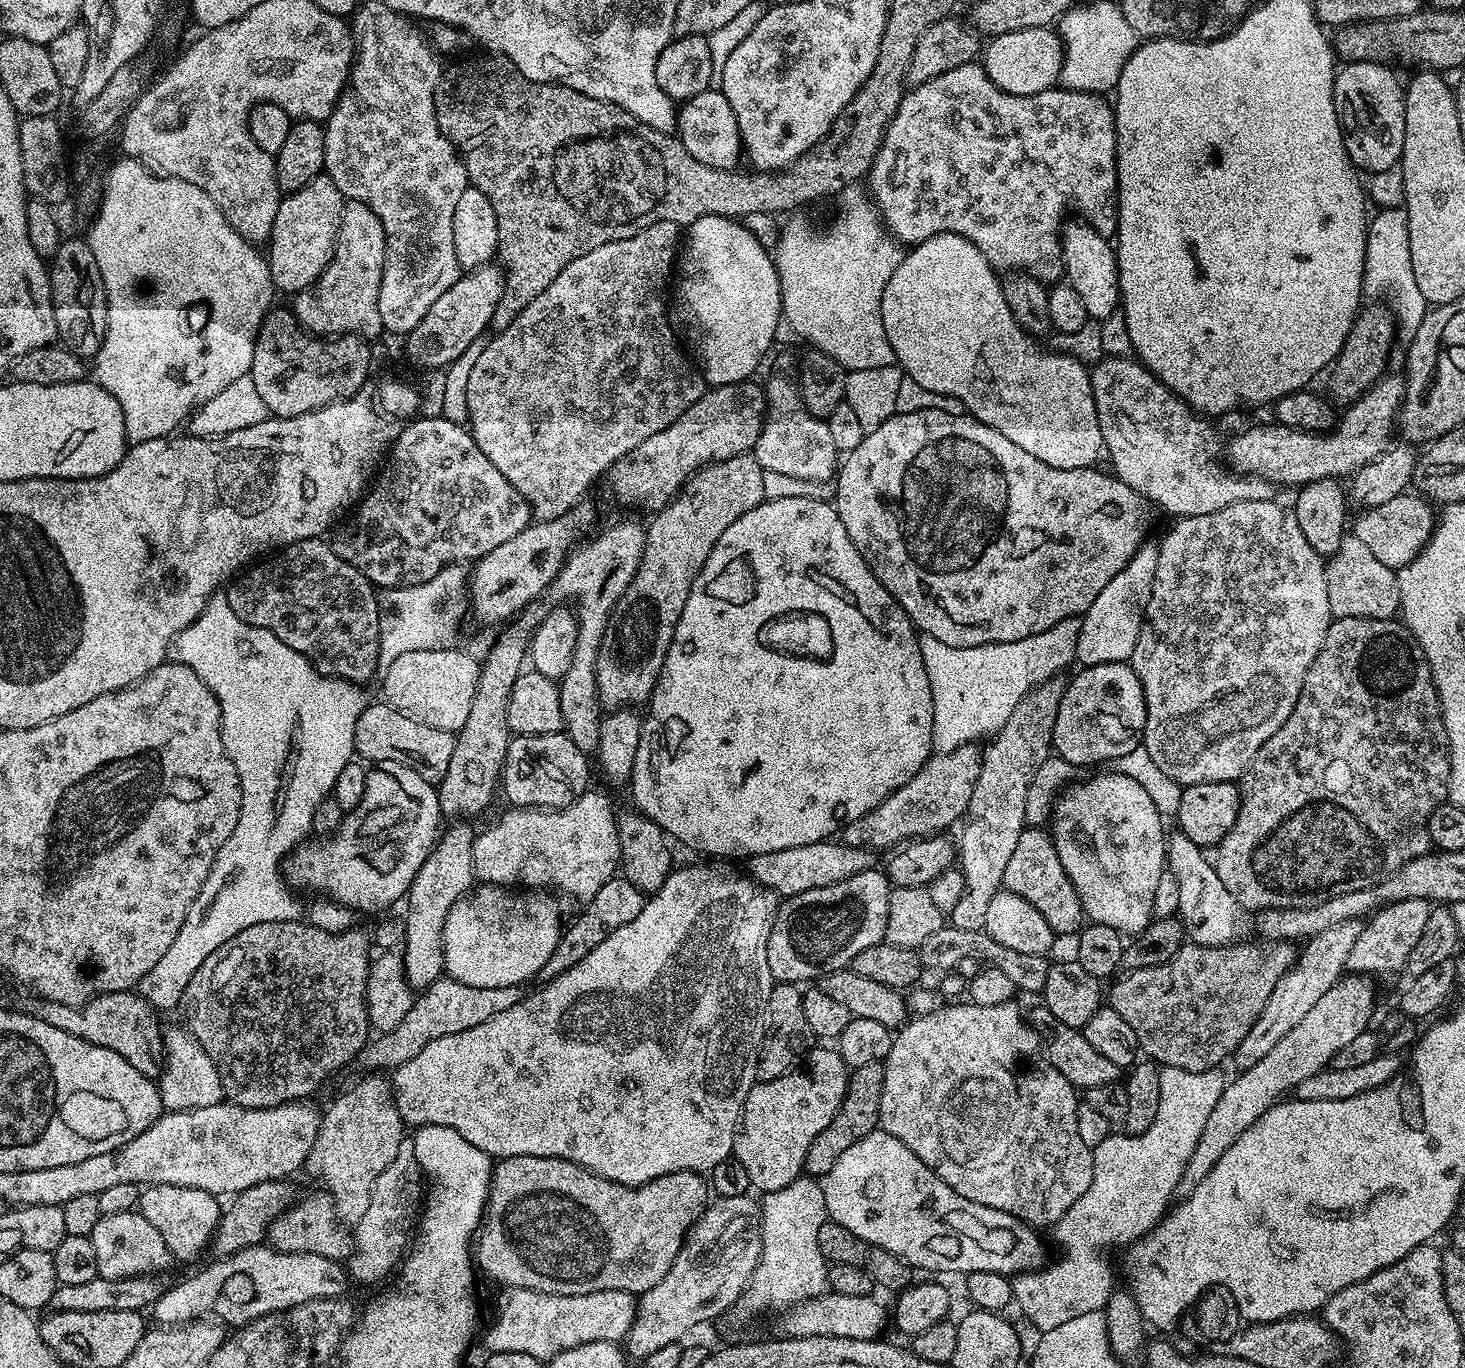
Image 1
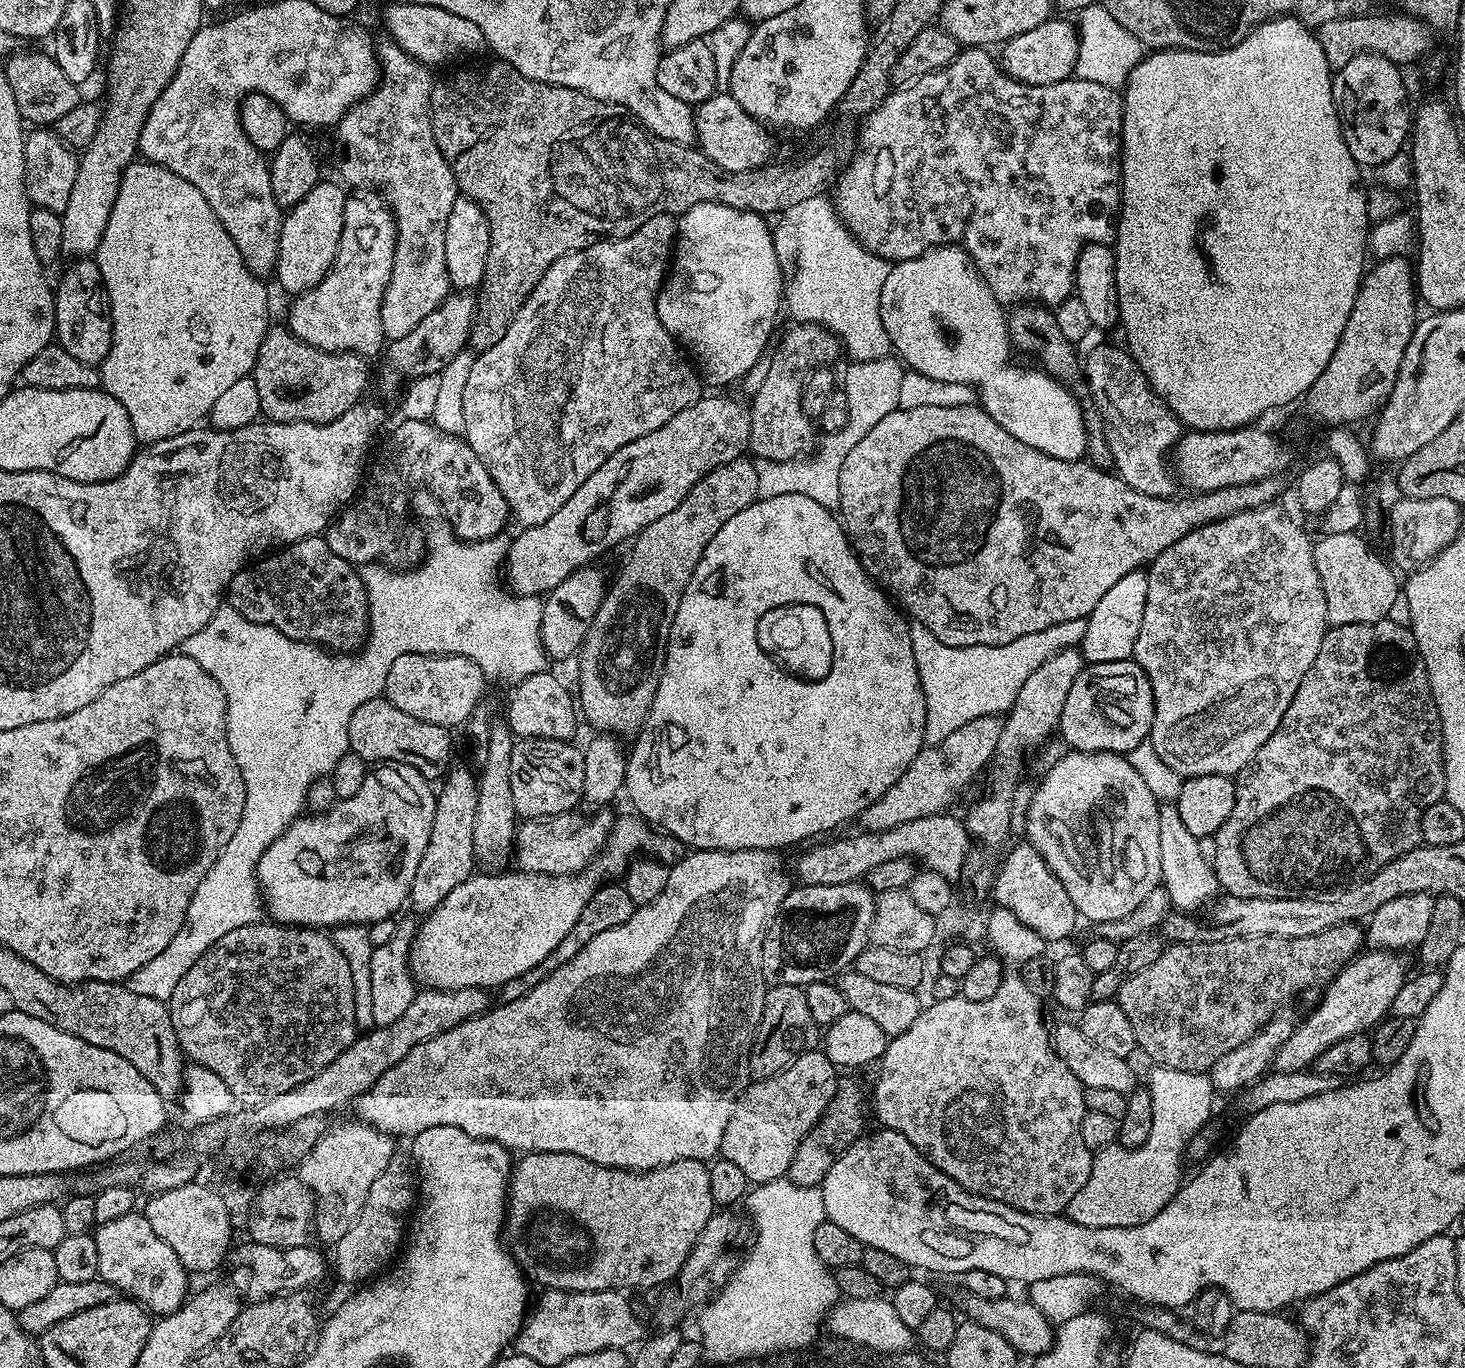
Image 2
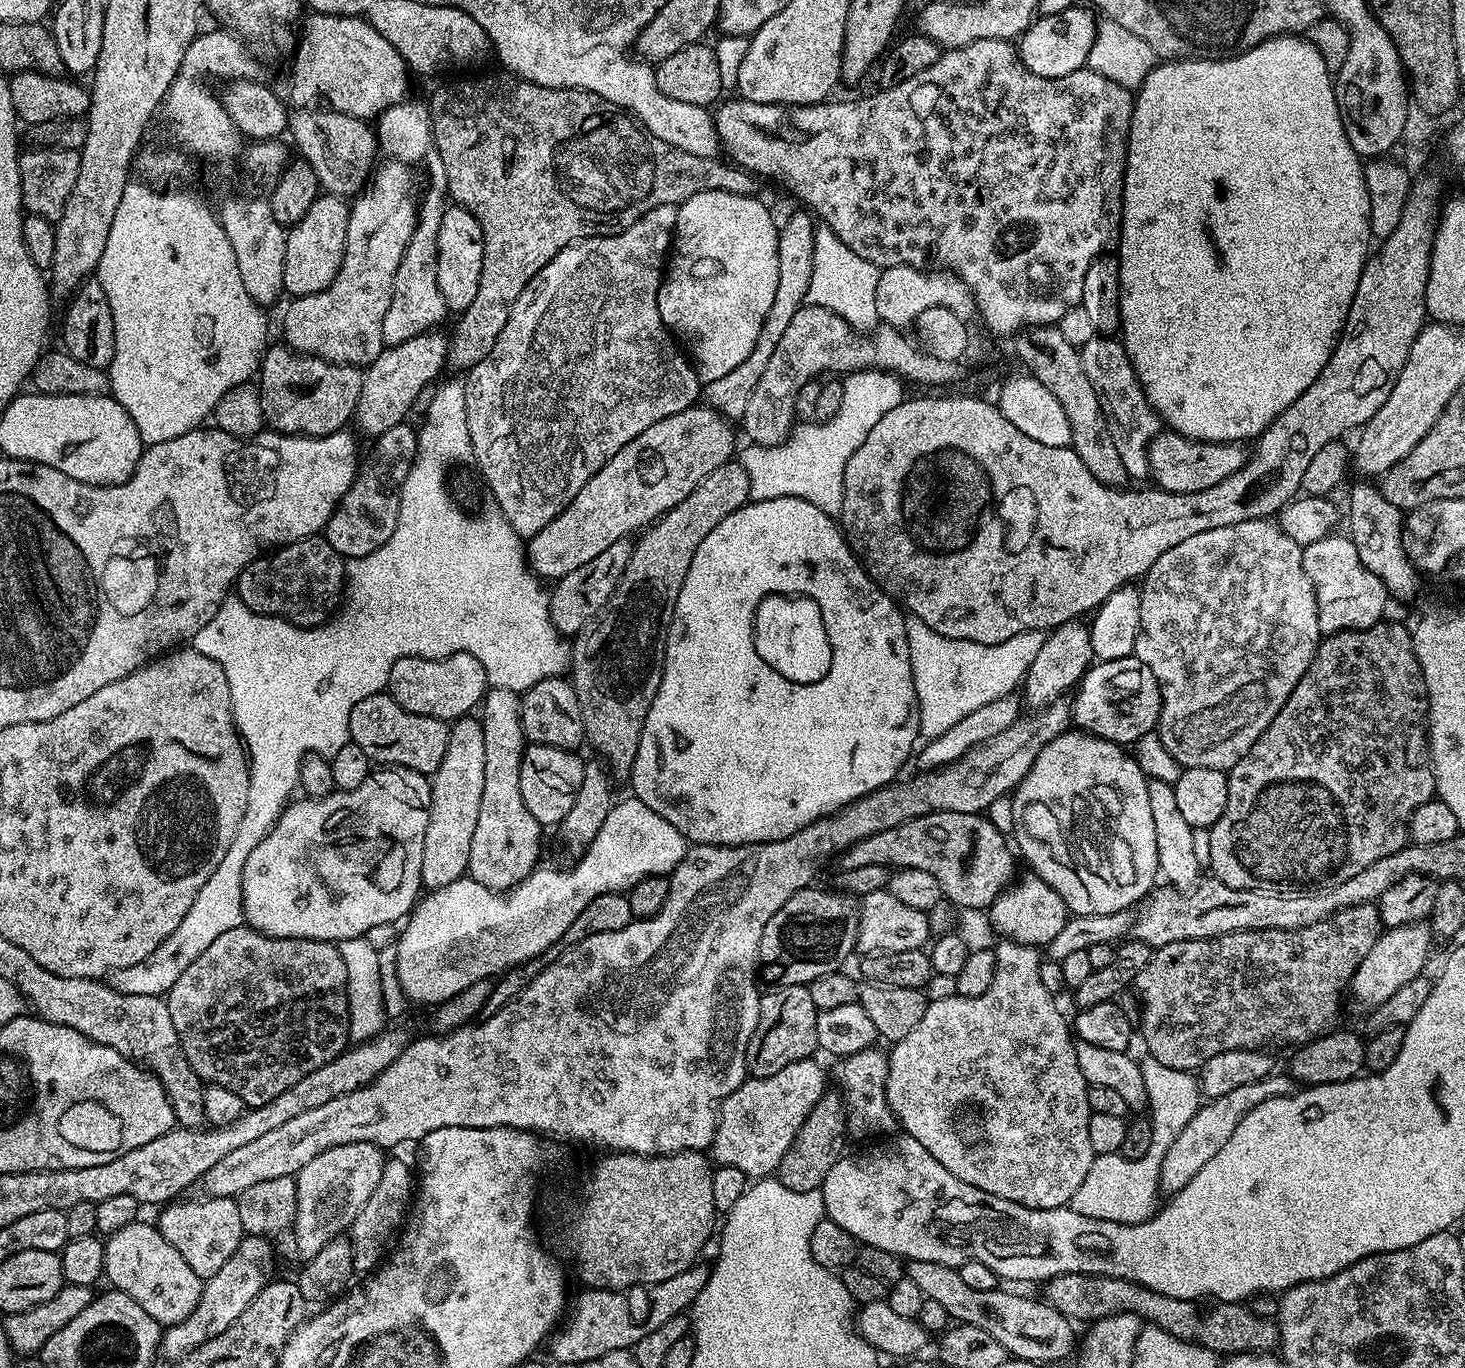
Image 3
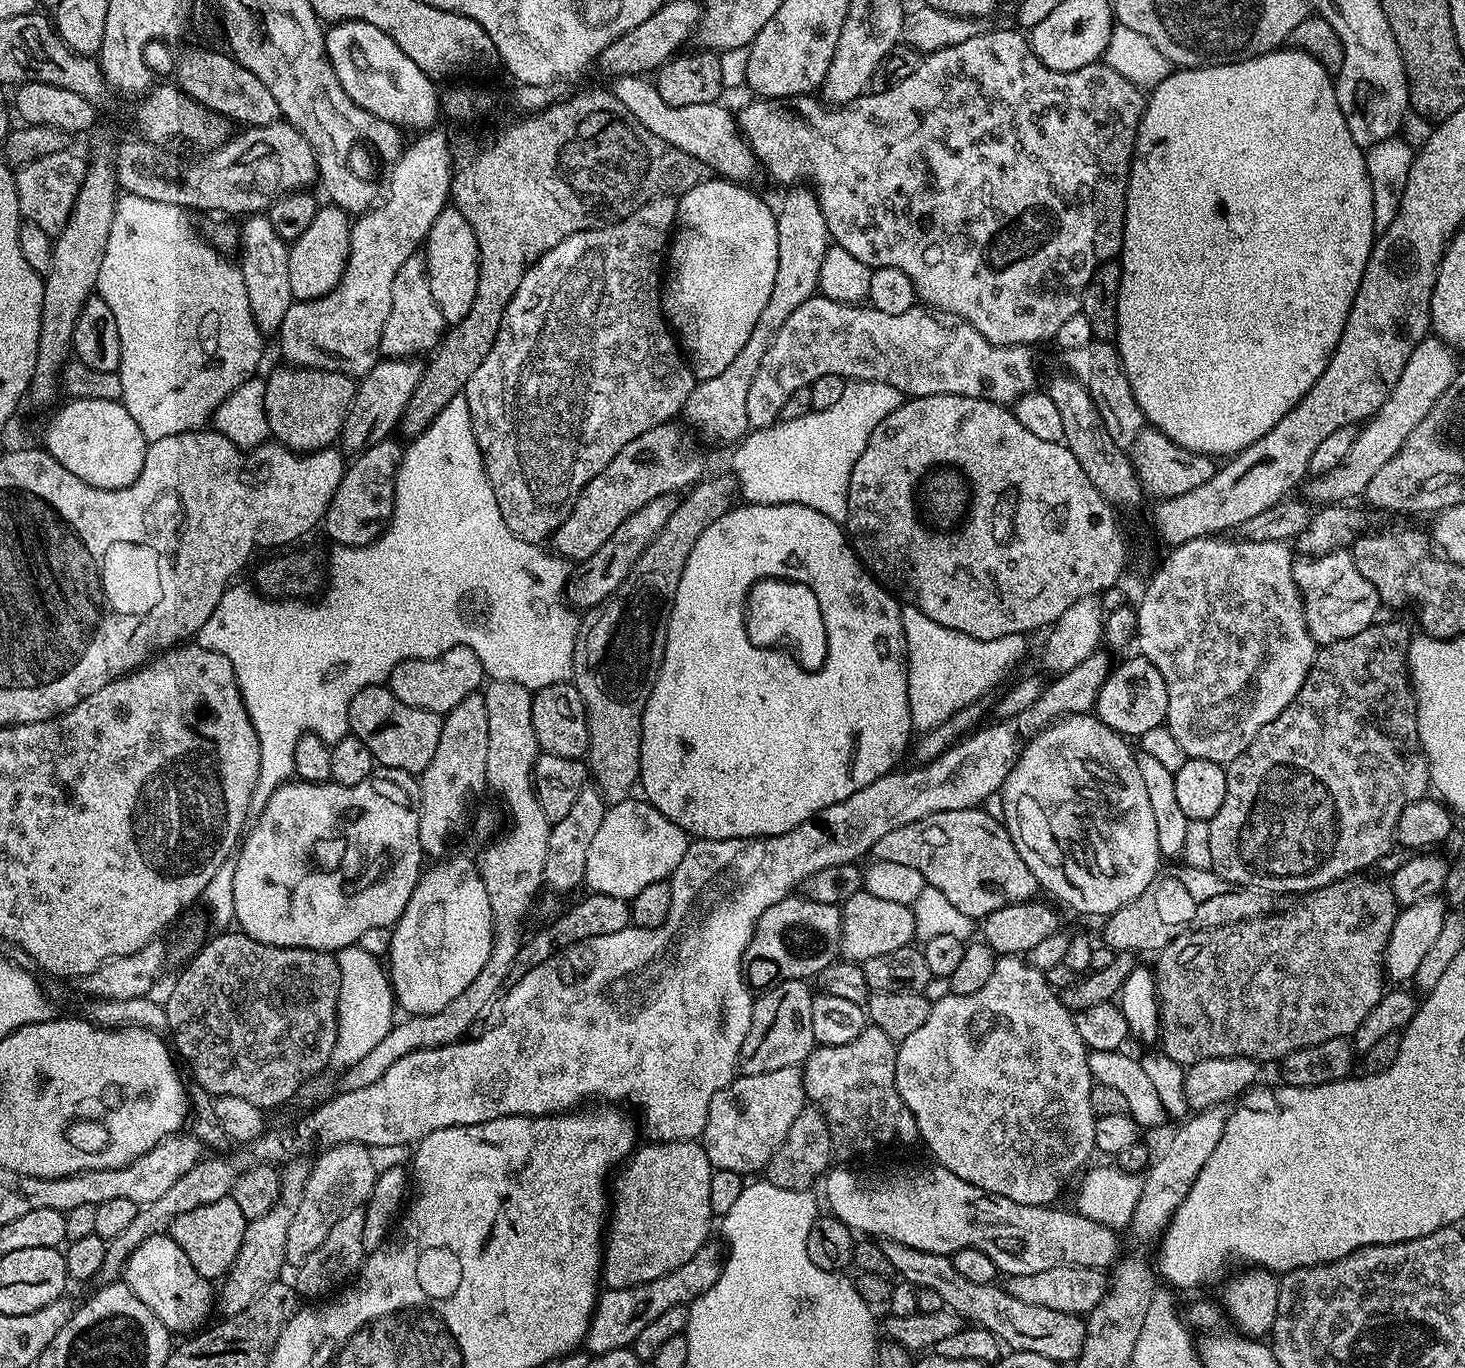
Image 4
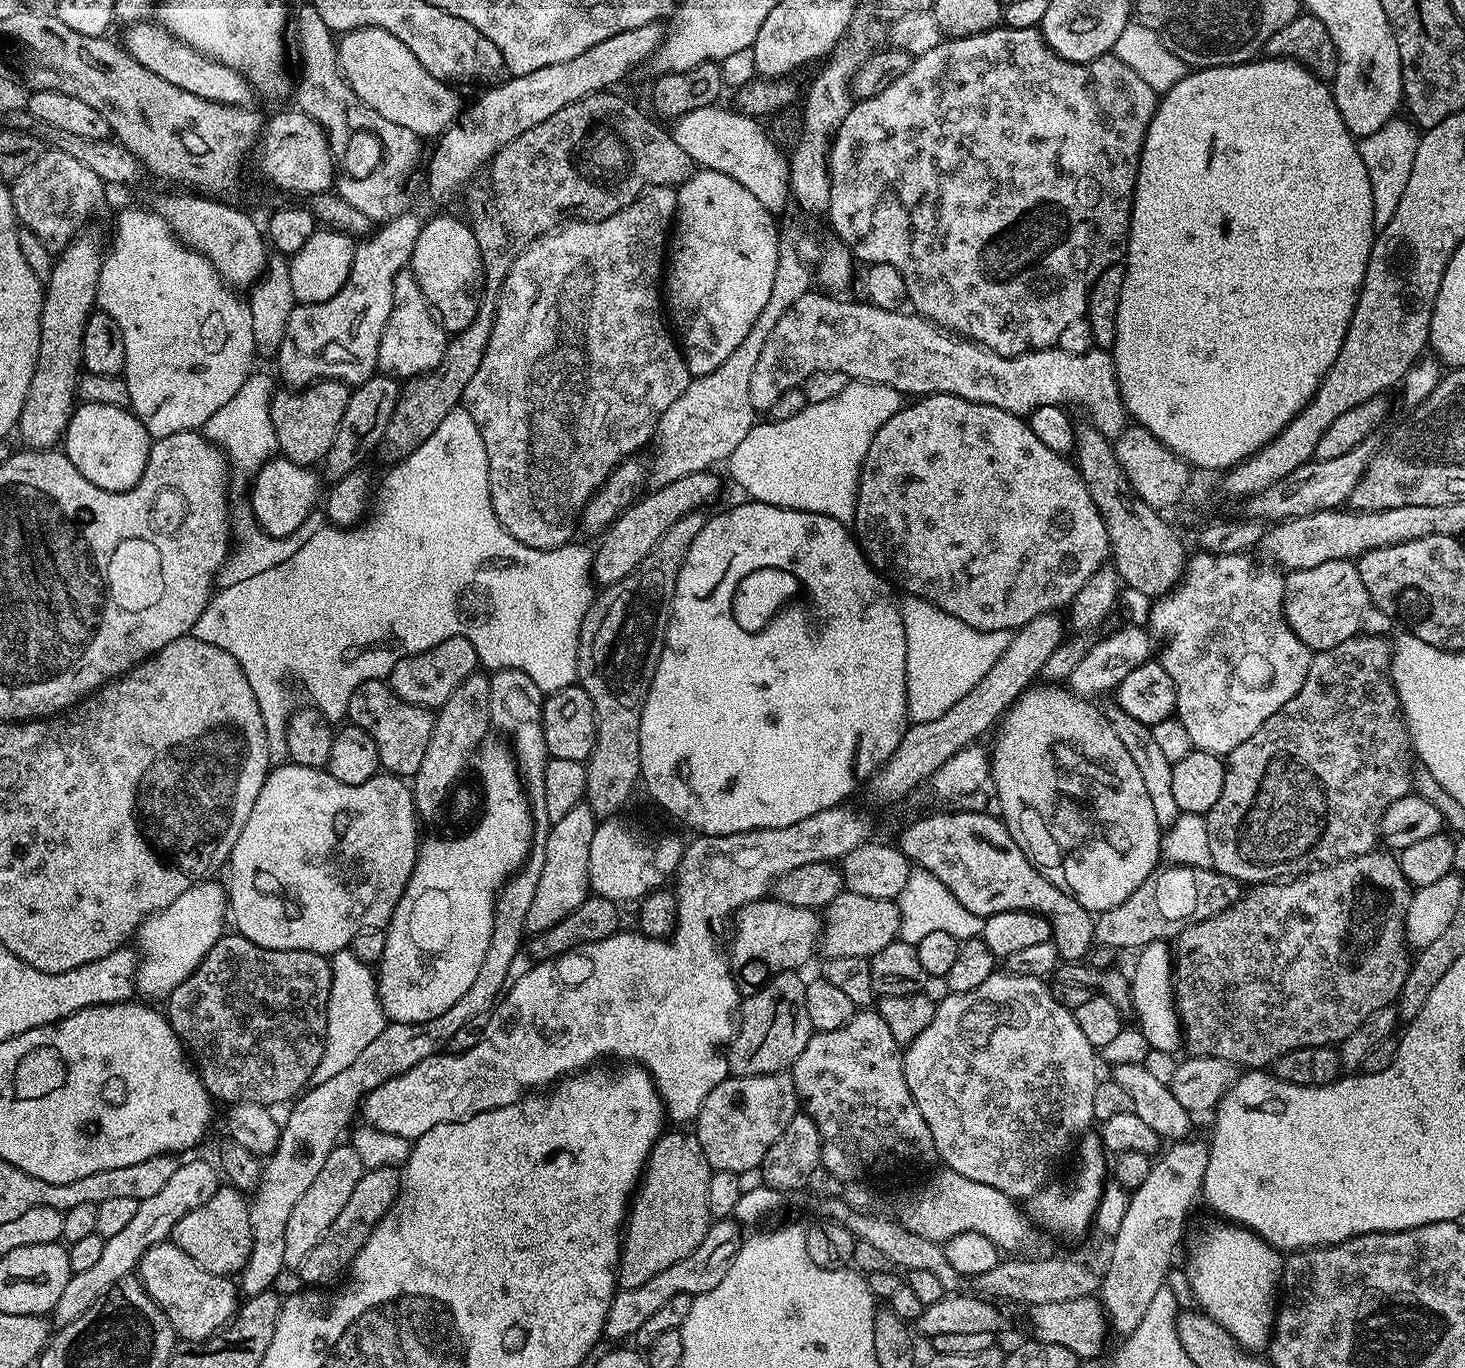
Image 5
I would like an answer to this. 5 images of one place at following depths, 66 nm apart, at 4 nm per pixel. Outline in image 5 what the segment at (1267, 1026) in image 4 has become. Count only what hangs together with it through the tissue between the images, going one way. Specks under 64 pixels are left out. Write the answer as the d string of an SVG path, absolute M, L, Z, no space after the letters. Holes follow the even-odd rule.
M1373 850L1349 860L1337 860L1324 866L1328 868L1316 868L1297 880L1249 887L1225 912L1191 924L1175 937L1174 999L1182 1029L1182 1044L1188 1056L1222 1058L1244 1070L1264 1070L1275 1065L1277 1058L1290 1050L1339 1045L1340 1041L1354 1034L1354 1030L1358 1030L1358 1026L1362 1026L1362 1022L1366 1022L1374 1010L1382 1010L1397 1003L1410 963L1410 952L1404 939L1404 919L1413 889L1402 874L1399 859L1391 851L1380 851Z

